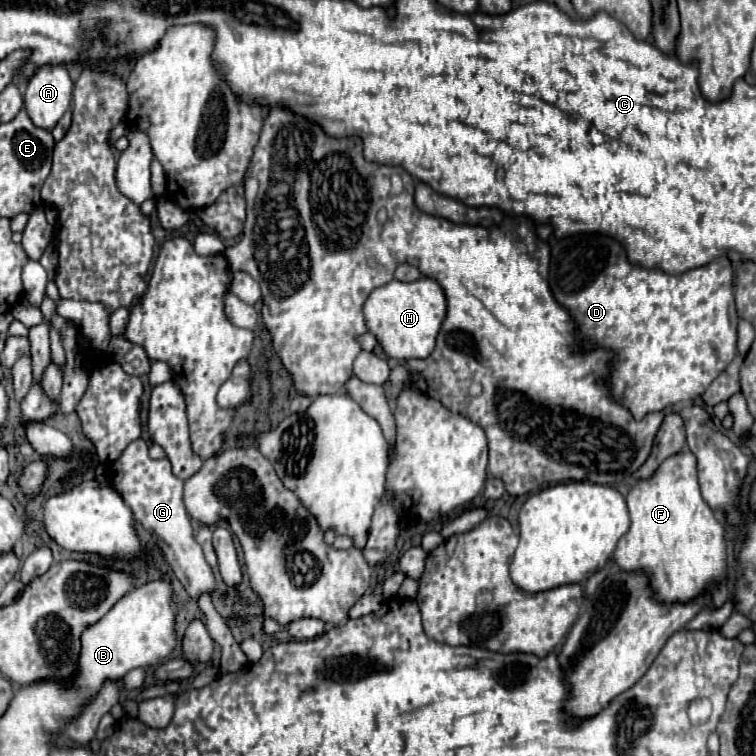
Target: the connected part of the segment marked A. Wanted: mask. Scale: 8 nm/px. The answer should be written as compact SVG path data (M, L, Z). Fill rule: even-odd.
M44 66L36 70L24 92L24 108L34 126L52 130L70 108L72 80L66 66Z

